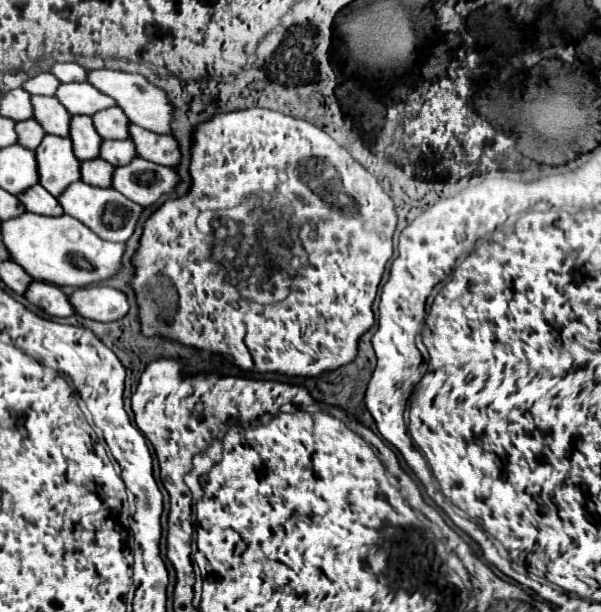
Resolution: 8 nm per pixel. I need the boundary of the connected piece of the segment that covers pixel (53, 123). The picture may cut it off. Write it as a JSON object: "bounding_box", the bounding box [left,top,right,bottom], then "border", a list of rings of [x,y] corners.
{"bounding_box":[33,96,71,136],"border":[[[33,96],[35,102],[35,120],[47,128],[47,134],[69,136],[71,130],[71,114],[55,96]]]}

